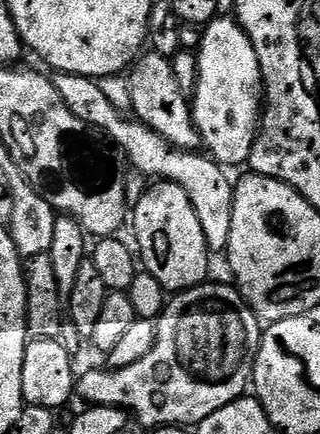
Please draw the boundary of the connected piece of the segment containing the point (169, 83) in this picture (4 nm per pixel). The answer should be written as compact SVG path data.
M153 51L139 56L129 70L128 80L131 89L131 110L137 120L144 122L177 149L194 151L202 145L202 137L198 134L194 122L191 102L180 91L176 75L173 74L171 58L161 57Z

